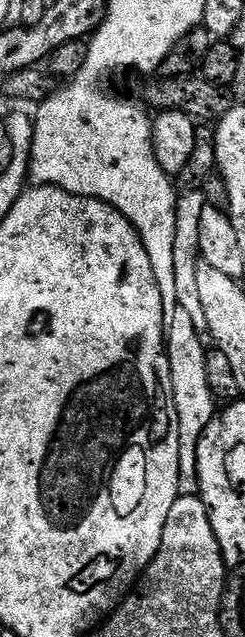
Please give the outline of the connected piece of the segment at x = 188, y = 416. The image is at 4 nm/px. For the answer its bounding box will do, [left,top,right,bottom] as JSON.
[167,309,217,475]

